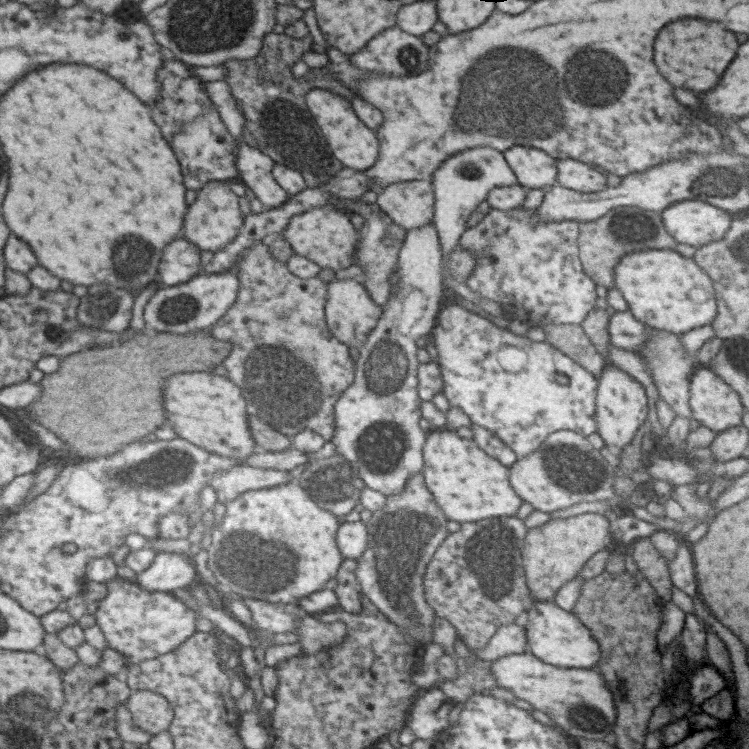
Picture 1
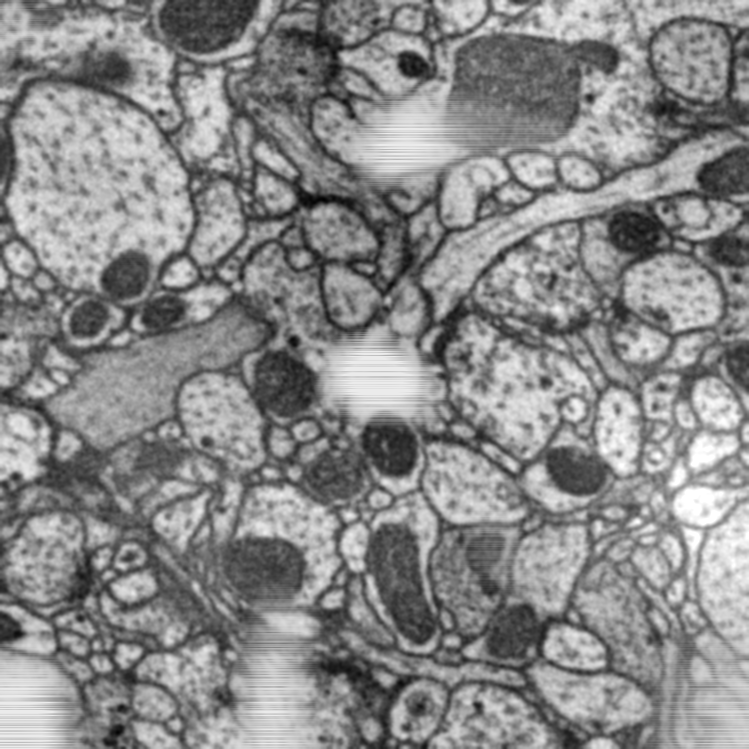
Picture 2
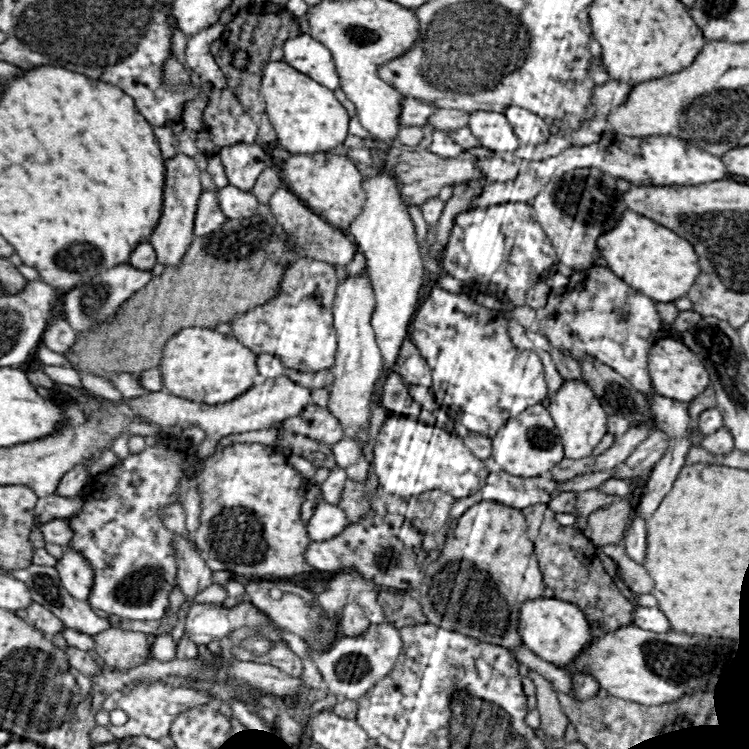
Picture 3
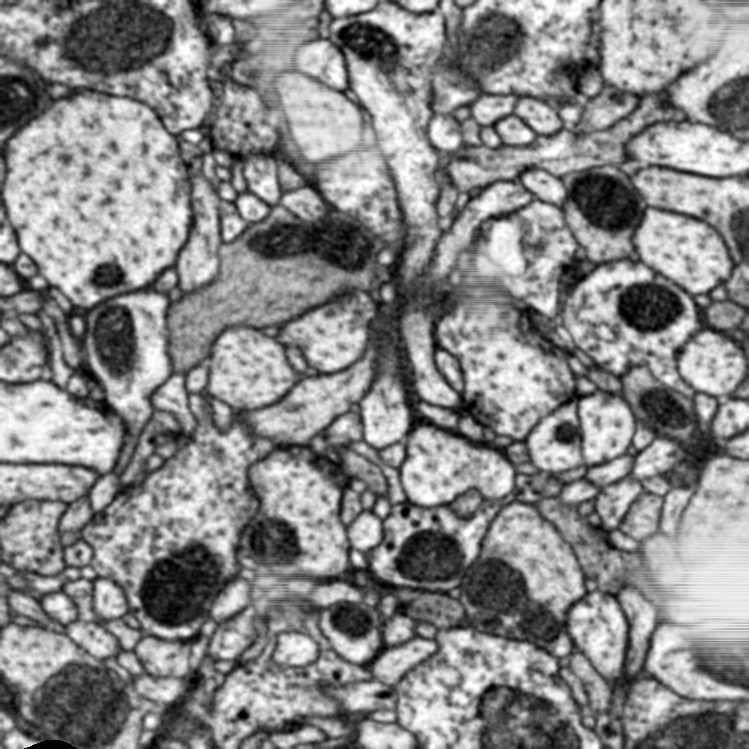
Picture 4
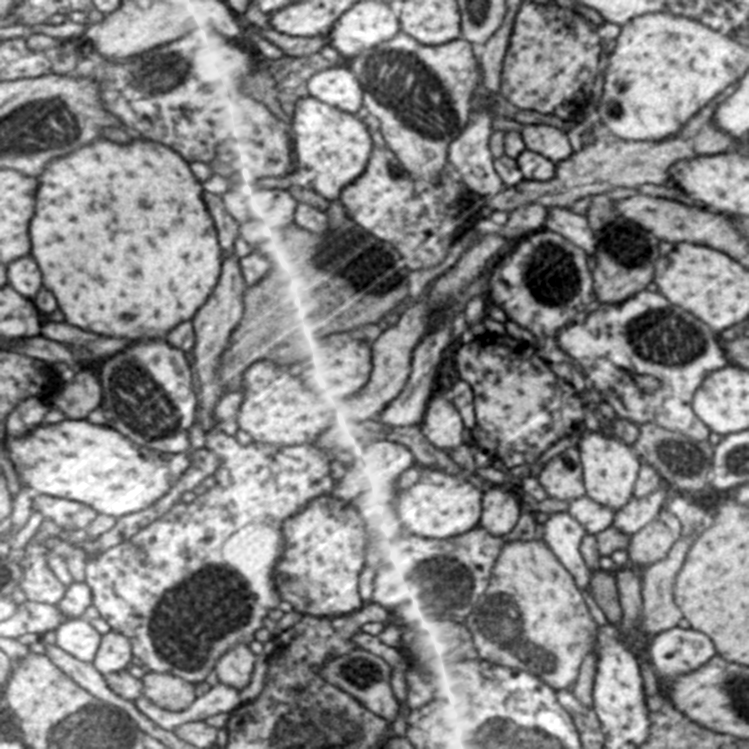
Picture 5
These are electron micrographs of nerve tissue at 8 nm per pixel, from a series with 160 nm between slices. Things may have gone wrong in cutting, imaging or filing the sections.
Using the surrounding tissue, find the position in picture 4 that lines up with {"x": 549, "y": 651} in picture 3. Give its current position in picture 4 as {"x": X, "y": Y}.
{"x": 588, "y": 647}

